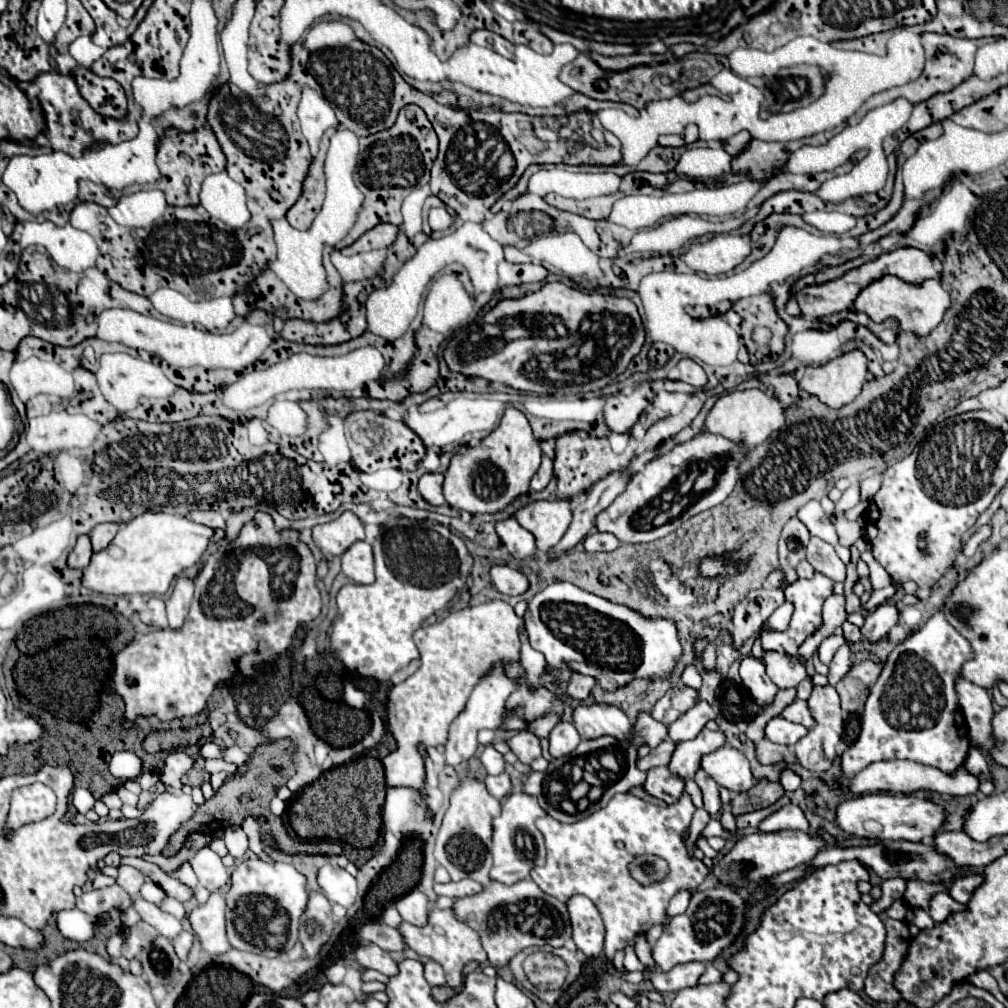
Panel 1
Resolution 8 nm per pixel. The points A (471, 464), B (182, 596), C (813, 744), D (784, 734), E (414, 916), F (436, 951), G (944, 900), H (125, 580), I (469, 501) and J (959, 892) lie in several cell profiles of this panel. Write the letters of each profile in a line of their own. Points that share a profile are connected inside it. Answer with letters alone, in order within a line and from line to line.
A I
B
C
D
E
F
G
H
J

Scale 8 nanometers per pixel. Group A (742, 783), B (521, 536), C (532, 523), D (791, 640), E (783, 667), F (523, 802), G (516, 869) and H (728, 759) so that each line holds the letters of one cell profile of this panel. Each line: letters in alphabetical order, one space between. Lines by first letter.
A H
B
C
D
E
F G

